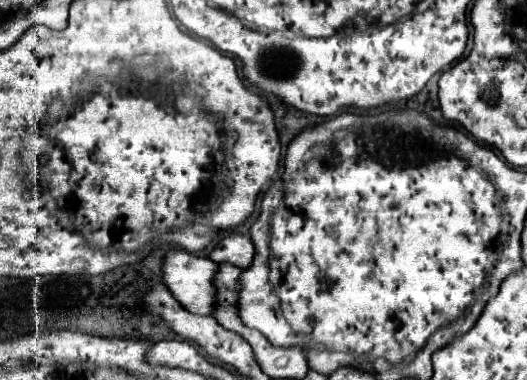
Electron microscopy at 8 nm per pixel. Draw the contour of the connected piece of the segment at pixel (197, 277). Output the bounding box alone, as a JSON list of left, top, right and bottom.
[162,250,218,314]

